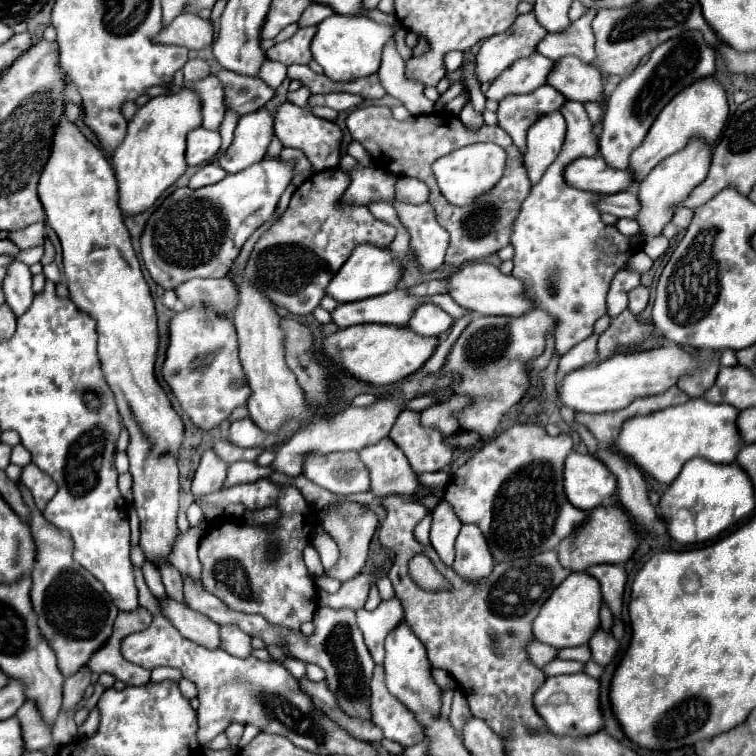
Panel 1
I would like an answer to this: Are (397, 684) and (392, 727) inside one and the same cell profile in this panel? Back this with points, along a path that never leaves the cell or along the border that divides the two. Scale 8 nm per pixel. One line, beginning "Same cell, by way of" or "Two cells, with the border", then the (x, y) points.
Two cells, with the border (383, 665), (385, 683), (390, 694), (401, 700), (402, 704), (414, 713), (416, 720), (423, 727)

